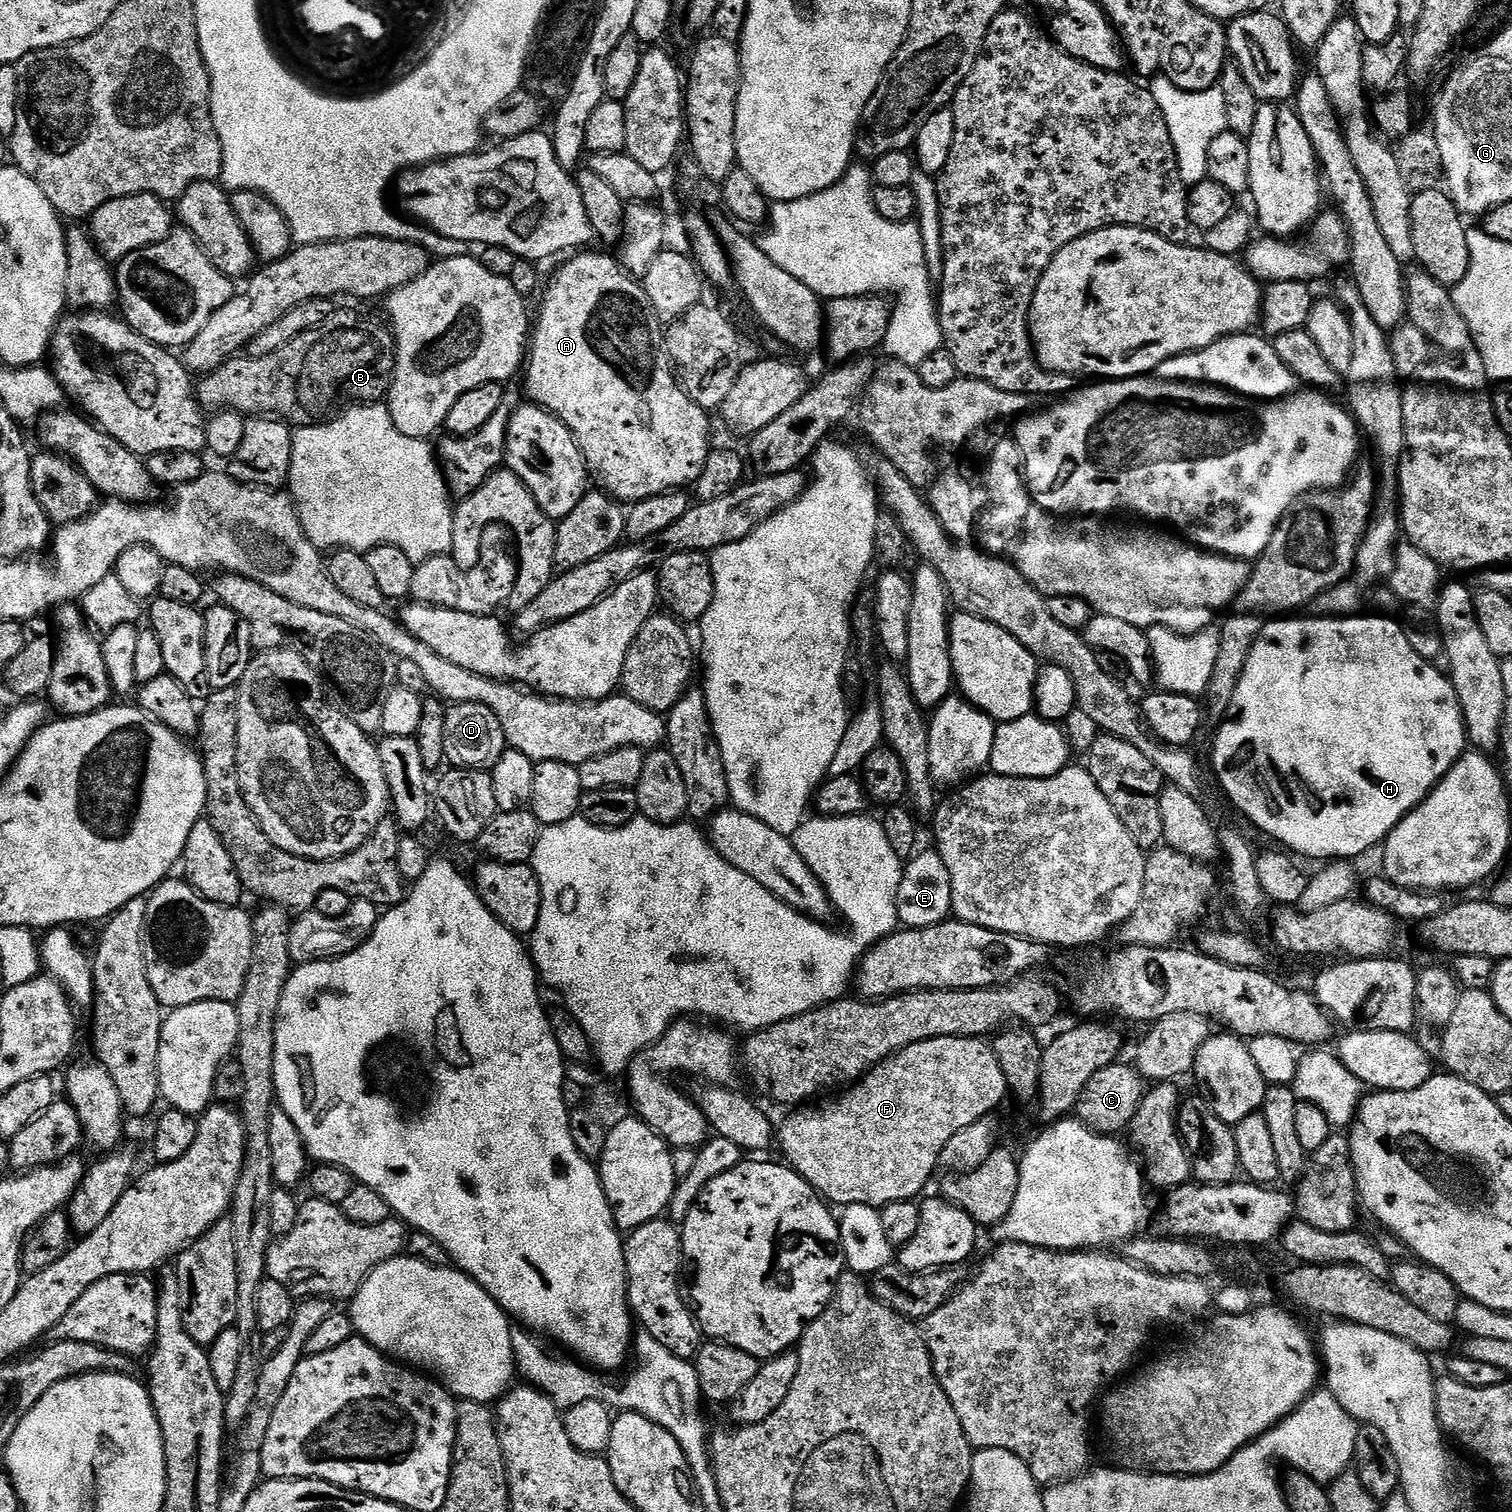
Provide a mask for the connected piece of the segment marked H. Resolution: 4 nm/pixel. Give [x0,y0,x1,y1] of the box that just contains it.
[1212,582,1466,862]

